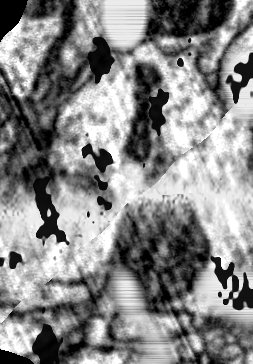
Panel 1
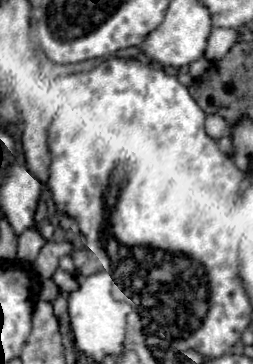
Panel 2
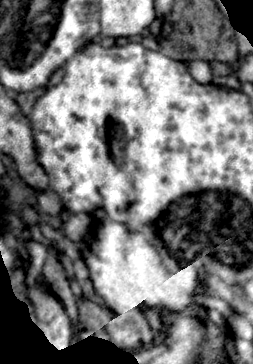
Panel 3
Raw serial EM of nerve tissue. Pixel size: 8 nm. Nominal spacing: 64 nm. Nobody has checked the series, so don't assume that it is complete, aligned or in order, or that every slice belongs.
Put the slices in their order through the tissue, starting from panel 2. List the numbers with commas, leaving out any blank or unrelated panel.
2, 3, 1

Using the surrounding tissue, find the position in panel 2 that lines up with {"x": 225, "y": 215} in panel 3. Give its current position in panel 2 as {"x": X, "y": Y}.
{"x": 184, "y": 278}

